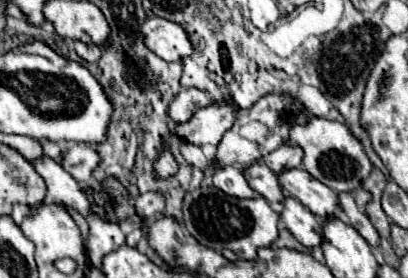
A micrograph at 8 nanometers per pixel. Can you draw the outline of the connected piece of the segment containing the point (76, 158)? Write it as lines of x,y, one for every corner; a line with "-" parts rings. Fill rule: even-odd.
74,143
62,153
62,167
78,181
92,181
92,171
98,167
100,157
90,143

